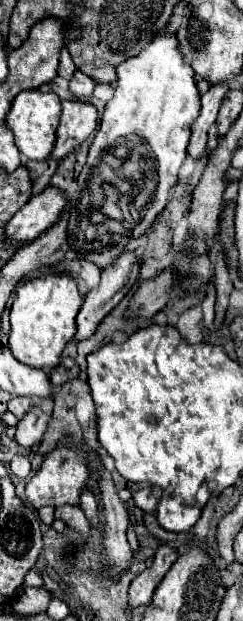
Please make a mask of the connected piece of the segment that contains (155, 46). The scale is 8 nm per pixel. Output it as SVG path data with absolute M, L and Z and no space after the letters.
M161 29L151 43L135 57L123 61L117 67L117 87L111 101L105 105L101 127L97 129L89 149L87 163L81 173L91 173L93 162L99 161L107 147L115 147L119 137L141 135L155 153L157 159L157 191L153 201L167 197L169 189L177 183L177 173L185 161L185 149L191 137L191 125L199 117L201 93L195 81L195 69L185 63L179 51L179 39L175 31Z

